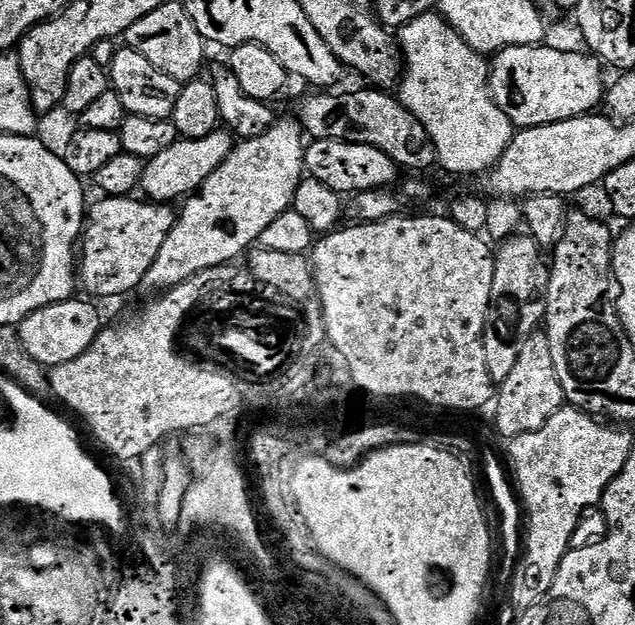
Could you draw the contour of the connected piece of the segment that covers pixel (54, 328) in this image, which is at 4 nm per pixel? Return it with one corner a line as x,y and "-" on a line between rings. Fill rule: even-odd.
71,297
62,303
49,303
47,307
33,311
17,328
26,352
47,369
64,365
68,361
76,361
76,357
80,357
80,353
87,351
92,341
96,341
99,331
104,326
104,320
98,316
97,309
93,307
95,304
85,298
82,298
83,300
78,298

